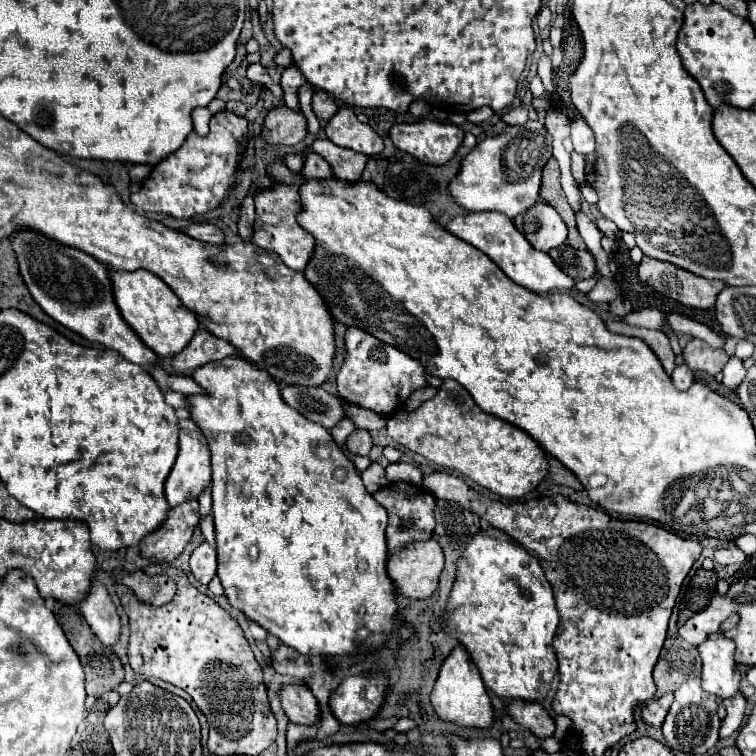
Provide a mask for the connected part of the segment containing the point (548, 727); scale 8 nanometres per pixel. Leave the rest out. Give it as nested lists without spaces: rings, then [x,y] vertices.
[[[510,701],[508,705],[510,717],[514,717],[522,727],[530,729],[536,737],[546,739],[554,737],[556,723],[554,719],[544,711],[540,703],[526,703],[526,701]]]

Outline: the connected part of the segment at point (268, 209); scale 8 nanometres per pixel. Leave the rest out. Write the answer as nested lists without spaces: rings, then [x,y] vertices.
[[[294,153],[294,155],[288,155],[284,157],[284,163],[290,171],[294,171],[296,179],[292,185],[282,185],[282,183],[276,183],[272,185],[270,189],[262,189],[254,195],[254,205],[256,205],[256,221],[254,221],[254,229],[252,229],[252,237],[250,241],[266,251],[272,251],[276,253],[290,269],[294,271],[302,271],[306,267],[306,261],[310,259],[310,253],[314,249],[314,237],[310,233],[306,233],[298,221],[296,221],[296,215],[302,211],[302,205],[300,205],[300,197],[298,197],[298,187],[302,185],[304,181],[304,175],[302,175],[302,167],[304,167],[304,155],[300,153]]]

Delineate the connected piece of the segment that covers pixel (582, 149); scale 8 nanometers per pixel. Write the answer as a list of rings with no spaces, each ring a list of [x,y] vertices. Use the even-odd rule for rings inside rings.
[[[574,119],[572,121],[572,131],[570,131],[570,137],[572,137],[572,143],[574,143],[574,149],[582,155],[588,155],[594,151],[594,133],[592,129],[586,125],[584,119]]]

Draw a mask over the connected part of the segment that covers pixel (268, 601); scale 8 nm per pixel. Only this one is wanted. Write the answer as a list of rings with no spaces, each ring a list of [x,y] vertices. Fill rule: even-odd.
[[[226,357],[216,363],[202,365],[194,371],[192,379],[206,389],[206,395],[192,395],[188,397],[190,403],[190,417],[202,429],[210,451],[212,451],[212,515],[216,523],[216,549],[218,549],[218,579],[224,587],[224,595],[228,603],[240,609],[250,621],[264,627],[268,633],[276,635],[284,645],[296,649],[304,655],[322,655],[322,657],[336,657],[336,655],[356,655],[358,647],[368,649],[382,649],[388,641],[408,641],[414,637],[414,625],[402,621],[398,617],[396,605],[396,587],[390,581],[386,571],[388,561],[388,545],[386,545],[386,509],[374,501],[374,497],[364,489],[360,473],[356,471],[354,463],[346,457],[346,453],[332,441],[328,429],[314,425],[306,417],[302,417],[296,409],[290,409],[282,397],[278,383],[256,365],[250,365],[244,357]]]

